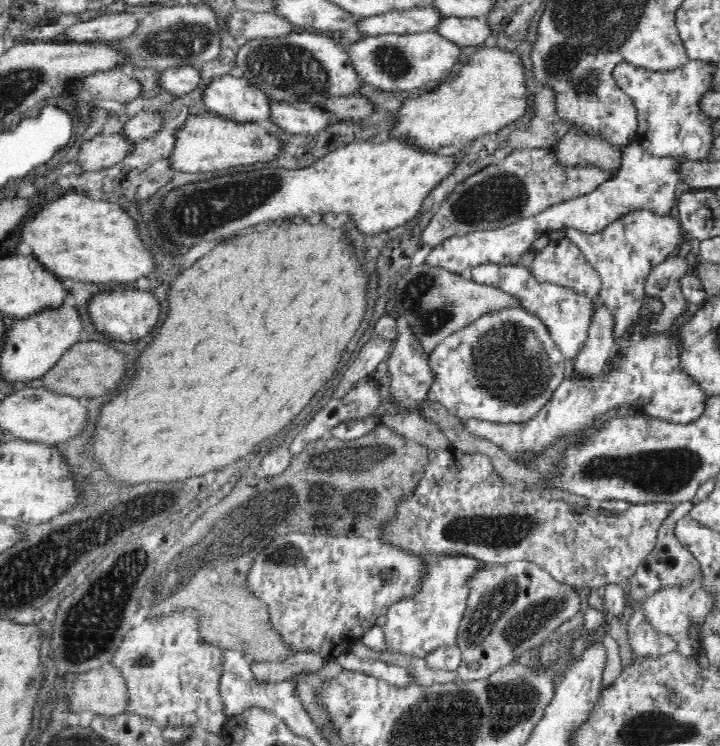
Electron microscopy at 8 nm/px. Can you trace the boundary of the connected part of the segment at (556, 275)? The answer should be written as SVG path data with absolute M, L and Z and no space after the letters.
M568 237L550 239L548 246L542 251L536 252L536 257L530 270L538 281L574 289L578 296L588 300L594 299L600 293L602 286L600 274L592 267L592 264L587 263L583 252Z

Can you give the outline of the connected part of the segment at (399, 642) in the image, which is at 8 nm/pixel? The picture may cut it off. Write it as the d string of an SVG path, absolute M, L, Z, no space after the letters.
M444 551L423 559L419 570L419 586L411 595L386 608L386 624L382 627L383 648L406 658L428 658L442 646L457 644L458 632L470 594L472 582L488 562L464 551Z

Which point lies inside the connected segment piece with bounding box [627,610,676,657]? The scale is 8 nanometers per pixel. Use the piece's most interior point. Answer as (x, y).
(643, 639)

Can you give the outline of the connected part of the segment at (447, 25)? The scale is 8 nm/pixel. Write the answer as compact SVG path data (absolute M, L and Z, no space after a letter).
M441 18L434 31L446 42L451 42L459 48L478 44L488 36L488 26L483 18Z

